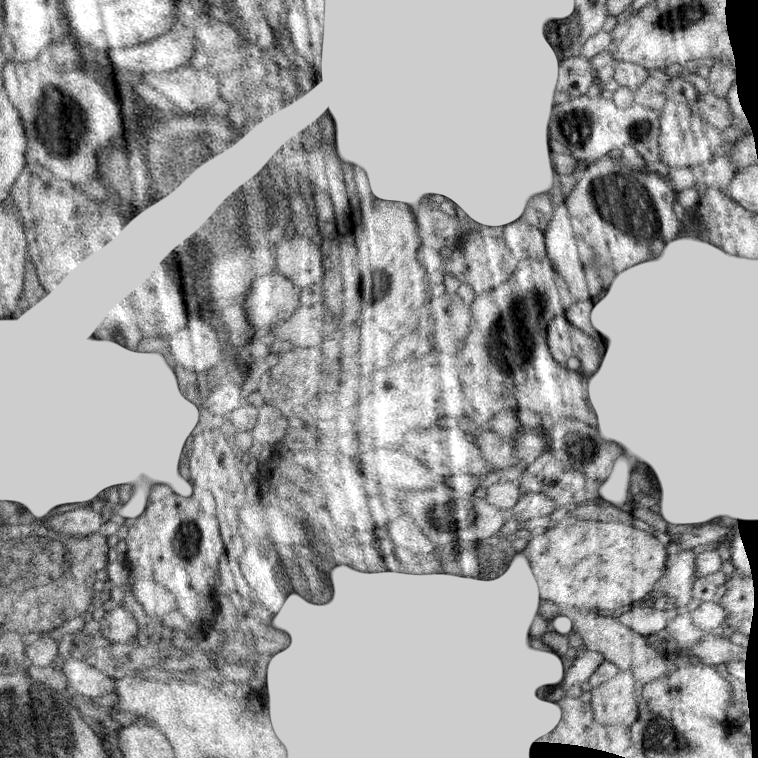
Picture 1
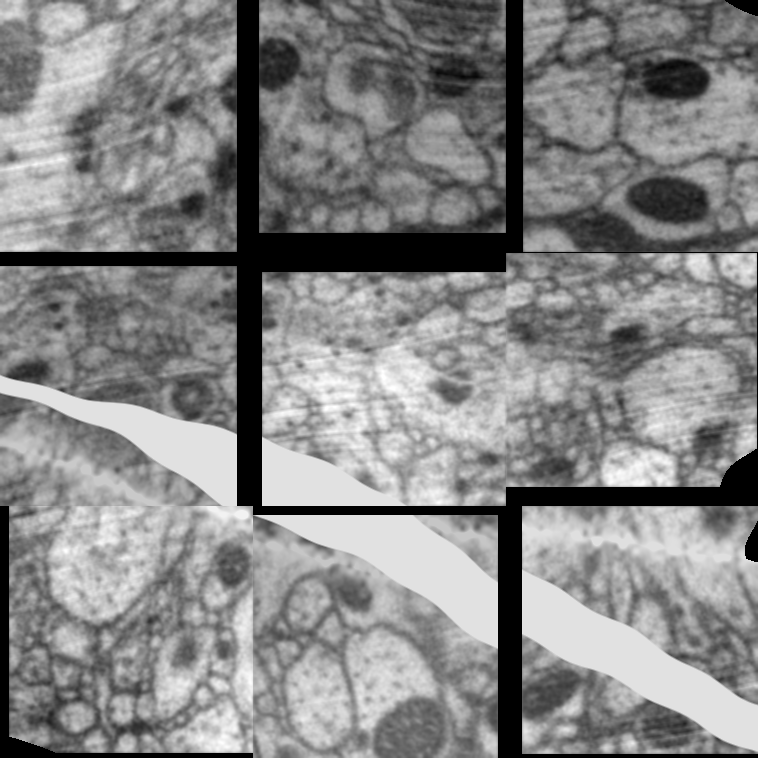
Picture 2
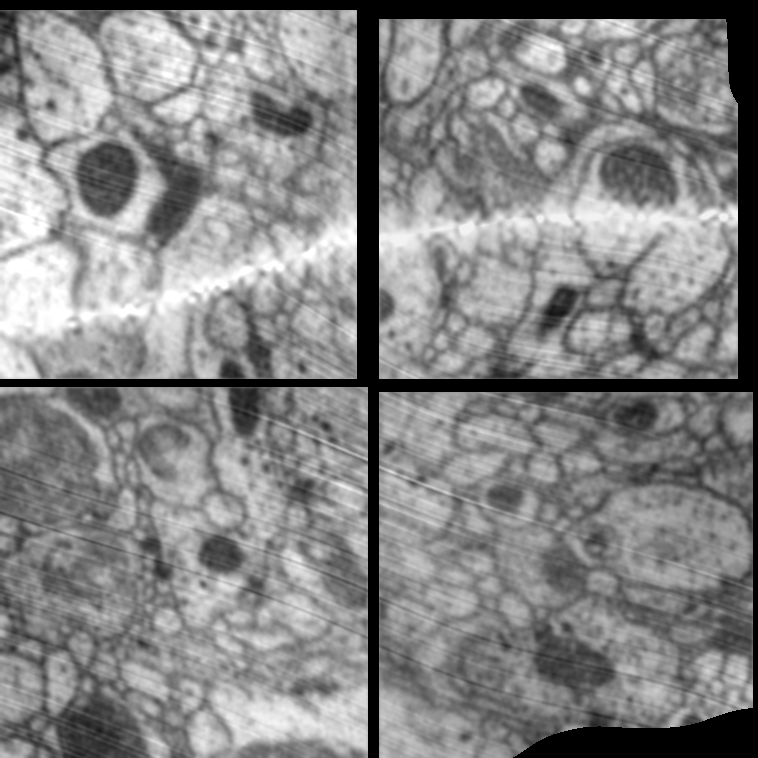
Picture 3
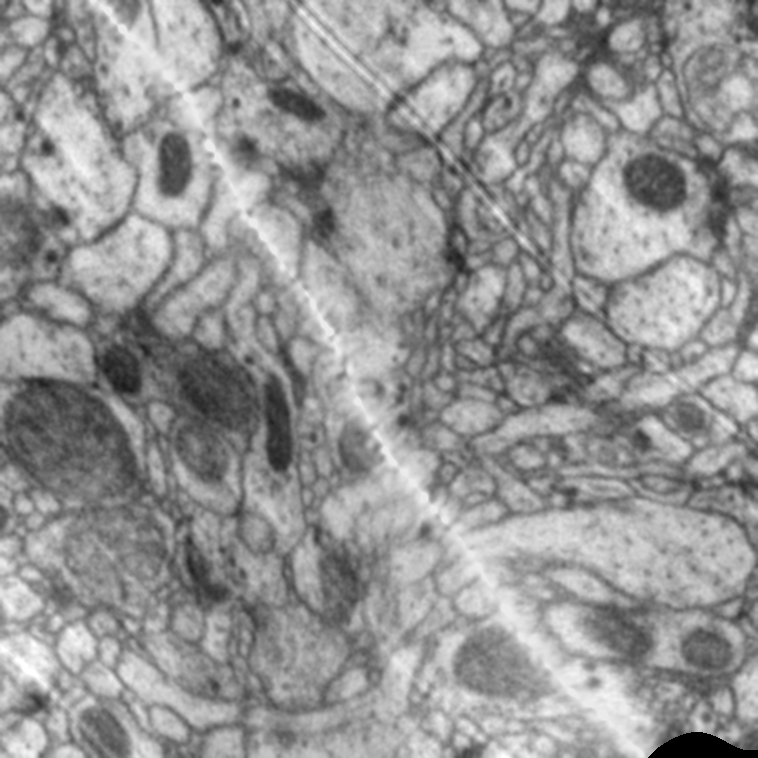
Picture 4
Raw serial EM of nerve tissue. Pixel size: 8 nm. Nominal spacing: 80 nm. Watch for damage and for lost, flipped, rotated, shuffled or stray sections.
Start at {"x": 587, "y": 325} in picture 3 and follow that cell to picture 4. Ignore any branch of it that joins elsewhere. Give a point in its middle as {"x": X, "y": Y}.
{"x": 588, "y": 336}

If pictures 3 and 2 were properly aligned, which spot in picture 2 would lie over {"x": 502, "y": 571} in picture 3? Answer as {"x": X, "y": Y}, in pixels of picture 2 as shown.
{"x": 134, "y": 368}

